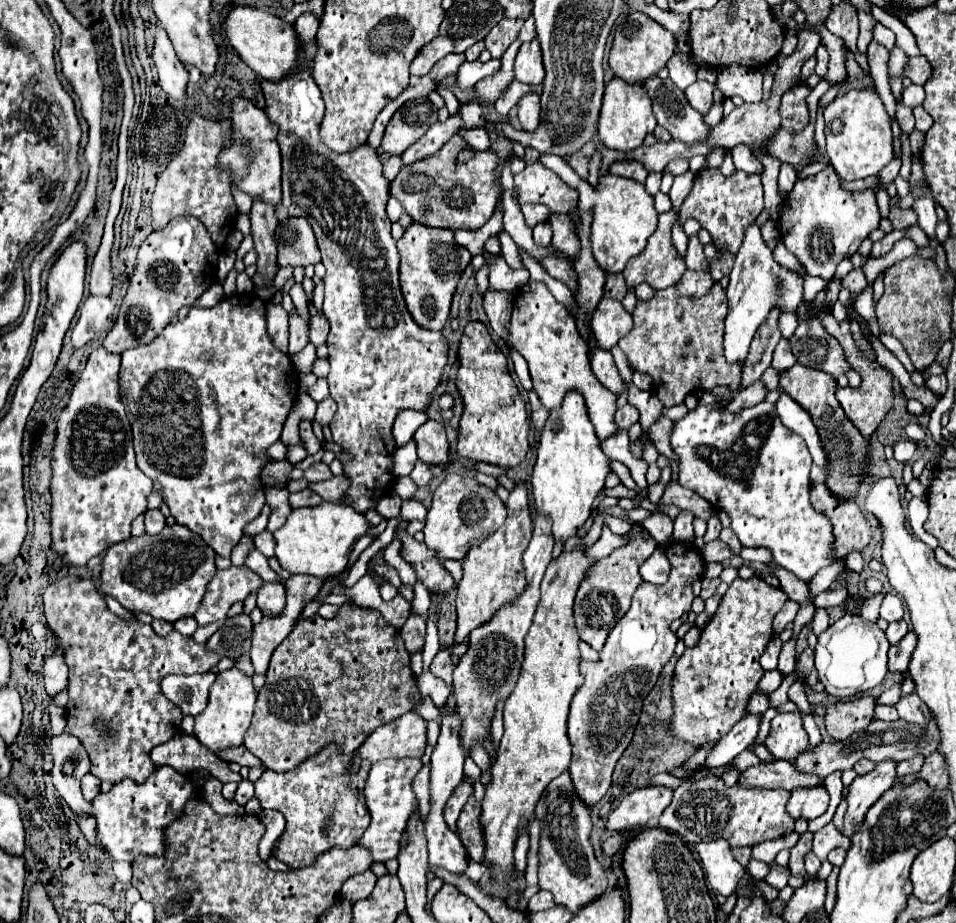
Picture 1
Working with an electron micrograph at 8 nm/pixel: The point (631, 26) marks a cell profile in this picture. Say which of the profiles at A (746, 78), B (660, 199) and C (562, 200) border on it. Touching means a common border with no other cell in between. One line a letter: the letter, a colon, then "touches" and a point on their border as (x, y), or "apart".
A: apart
B: apart
C: apart

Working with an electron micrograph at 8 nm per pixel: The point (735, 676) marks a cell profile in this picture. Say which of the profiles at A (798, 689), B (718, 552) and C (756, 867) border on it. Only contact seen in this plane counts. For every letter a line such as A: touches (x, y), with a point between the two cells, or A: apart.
A: apart
B: apart
C: apart

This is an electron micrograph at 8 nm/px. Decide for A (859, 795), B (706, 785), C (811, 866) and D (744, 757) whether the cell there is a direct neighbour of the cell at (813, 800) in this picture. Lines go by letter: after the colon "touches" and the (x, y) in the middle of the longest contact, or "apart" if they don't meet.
A: apart
B: touches (786, 807)
C: apart
D: apart

